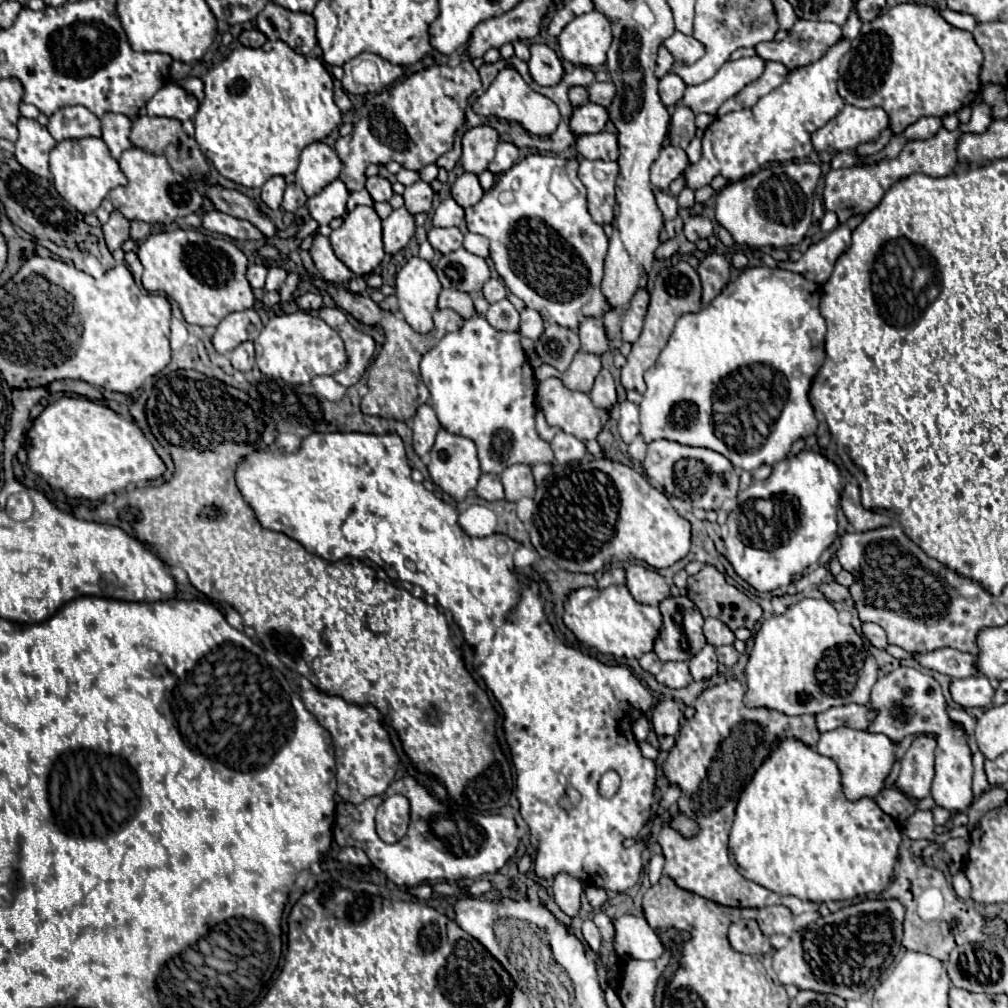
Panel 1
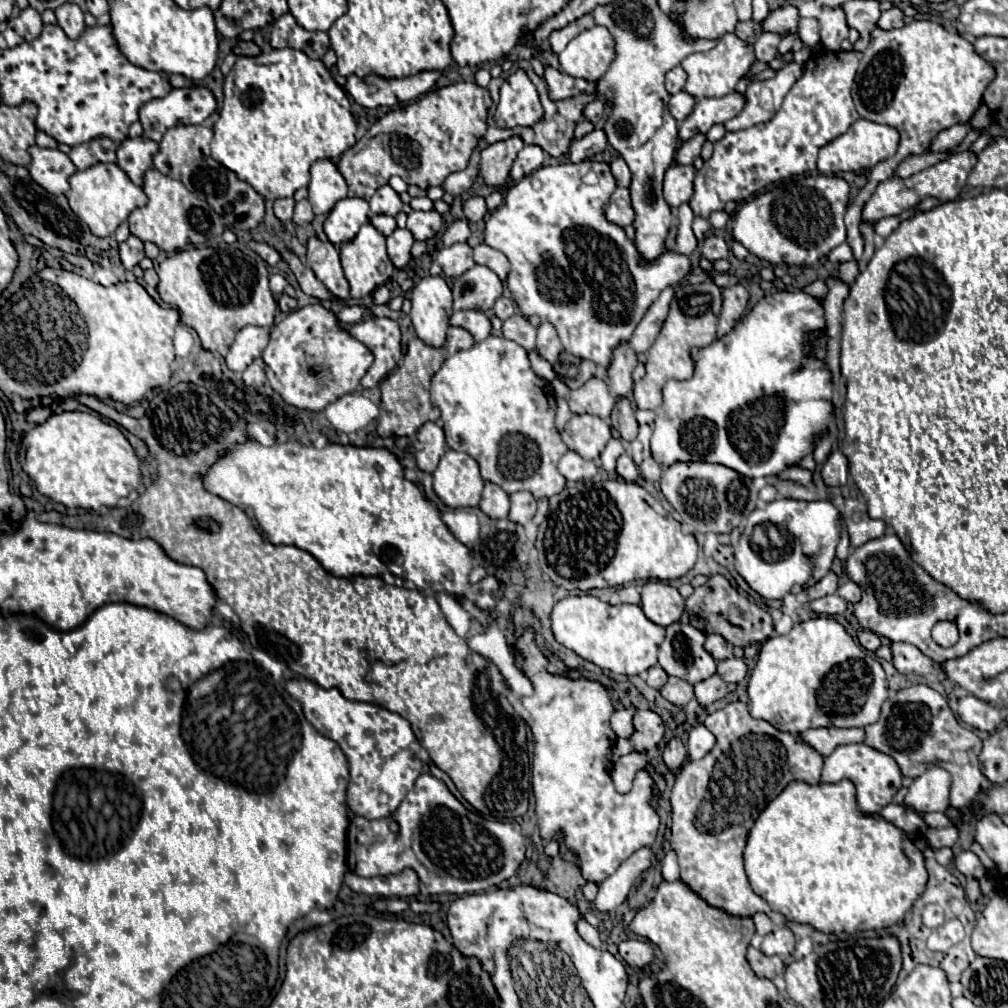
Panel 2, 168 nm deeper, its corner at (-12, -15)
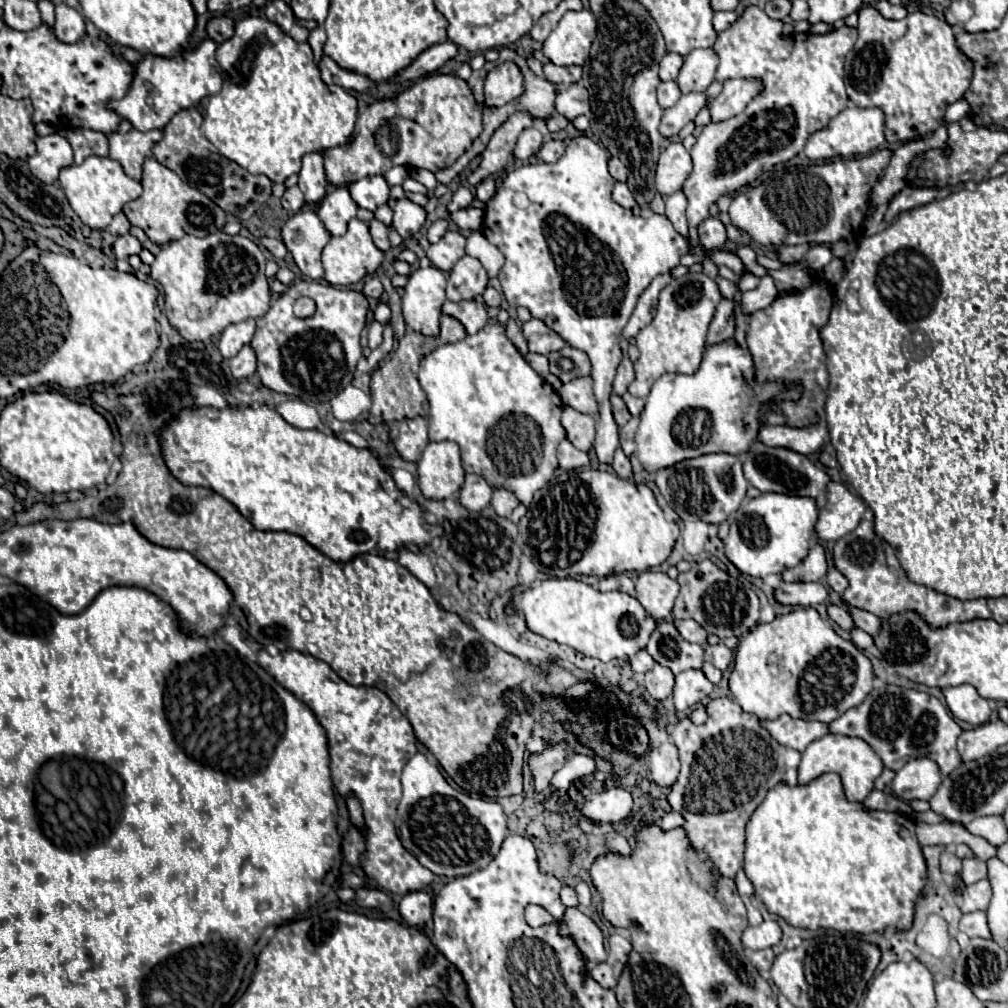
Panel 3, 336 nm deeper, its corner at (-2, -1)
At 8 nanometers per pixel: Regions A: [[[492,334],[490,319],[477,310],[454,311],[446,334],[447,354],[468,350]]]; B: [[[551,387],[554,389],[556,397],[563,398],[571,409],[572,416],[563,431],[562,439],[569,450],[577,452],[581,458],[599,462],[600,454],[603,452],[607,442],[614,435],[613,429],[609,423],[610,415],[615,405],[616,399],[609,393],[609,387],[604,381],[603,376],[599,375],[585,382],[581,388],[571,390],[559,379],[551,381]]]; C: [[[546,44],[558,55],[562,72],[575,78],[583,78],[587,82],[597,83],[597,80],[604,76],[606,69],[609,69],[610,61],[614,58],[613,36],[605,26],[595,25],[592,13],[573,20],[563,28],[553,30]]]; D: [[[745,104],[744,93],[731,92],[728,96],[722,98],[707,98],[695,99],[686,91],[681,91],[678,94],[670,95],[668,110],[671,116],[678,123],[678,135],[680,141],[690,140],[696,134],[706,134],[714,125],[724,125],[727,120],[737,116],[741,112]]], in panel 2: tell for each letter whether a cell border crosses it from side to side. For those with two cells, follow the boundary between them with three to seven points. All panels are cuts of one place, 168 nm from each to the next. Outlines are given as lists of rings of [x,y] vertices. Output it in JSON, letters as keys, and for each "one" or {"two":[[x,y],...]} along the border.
{"A":{"two":[[450,326],[463,327],[476,342]]},"B":{"two":[[574,415],[588,413],[601,417],[608,422]]},"C":{"two":[[596,25],[581,31],[557,54]]},"D":{"two":[[696,99],[690,112],[678,123]]}}

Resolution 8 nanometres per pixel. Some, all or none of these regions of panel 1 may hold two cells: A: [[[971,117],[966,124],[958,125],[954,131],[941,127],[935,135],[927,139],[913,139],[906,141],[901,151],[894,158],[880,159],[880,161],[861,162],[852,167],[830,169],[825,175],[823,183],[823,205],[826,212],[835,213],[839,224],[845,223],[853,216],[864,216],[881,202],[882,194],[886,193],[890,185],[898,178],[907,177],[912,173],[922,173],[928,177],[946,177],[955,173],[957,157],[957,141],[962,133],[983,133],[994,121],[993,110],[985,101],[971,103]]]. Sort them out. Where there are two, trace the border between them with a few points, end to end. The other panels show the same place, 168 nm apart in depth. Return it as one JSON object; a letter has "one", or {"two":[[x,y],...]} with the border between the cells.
{"A":"one"}

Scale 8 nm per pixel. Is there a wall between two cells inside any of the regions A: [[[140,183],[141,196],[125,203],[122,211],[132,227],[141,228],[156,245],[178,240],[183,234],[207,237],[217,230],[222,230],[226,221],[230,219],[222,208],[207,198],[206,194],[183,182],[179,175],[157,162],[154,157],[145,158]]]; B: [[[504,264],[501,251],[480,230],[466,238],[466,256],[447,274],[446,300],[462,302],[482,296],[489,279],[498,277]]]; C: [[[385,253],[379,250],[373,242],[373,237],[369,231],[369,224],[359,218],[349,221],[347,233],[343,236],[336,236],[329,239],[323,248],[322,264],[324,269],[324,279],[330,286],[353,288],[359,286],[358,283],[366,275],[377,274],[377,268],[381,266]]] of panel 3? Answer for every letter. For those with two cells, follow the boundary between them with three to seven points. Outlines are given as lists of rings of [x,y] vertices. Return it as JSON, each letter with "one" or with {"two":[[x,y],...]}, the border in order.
{"A":"one","B":{"two":[[466,255],[474,257],[482,265],[489,278]]},"C":"one"}

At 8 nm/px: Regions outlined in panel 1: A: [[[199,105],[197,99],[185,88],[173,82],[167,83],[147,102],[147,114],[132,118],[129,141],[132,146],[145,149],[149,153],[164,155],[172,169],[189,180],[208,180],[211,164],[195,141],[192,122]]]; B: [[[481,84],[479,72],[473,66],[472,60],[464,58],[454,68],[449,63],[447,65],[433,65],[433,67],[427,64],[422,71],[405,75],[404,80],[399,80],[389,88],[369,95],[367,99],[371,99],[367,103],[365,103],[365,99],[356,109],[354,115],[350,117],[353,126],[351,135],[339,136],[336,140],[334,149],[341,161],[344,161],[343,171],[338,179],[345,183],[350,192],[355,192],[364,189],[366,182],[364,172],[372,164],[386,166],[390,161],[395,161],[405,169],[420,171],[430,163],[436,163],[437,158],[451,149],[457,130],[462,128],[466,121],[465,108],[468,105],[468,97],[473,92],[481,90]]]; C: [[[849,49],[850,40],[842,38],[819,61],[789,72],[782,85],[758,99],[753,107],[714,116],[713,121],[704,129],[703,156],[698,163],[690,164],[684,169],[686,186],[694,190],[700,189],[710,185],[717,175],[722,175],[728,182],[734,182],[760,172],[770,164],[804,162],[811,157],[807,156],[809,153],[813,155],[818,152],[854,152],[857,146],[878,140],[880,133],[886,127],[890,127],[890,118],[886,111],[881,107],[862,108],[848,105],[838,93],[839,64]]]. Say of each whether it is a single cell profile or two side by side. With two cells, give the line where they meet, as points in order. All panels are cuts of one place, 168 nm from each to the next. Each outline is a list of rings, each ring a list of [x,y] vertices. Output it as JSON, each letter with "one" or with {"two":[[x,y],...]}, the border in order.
{"A":{"two":[[146,115],[166,116],[191,121]]},"B":"one","C":{"two":[[846,104],[810,135],[810,143],[813,146],[814,152]]}}

